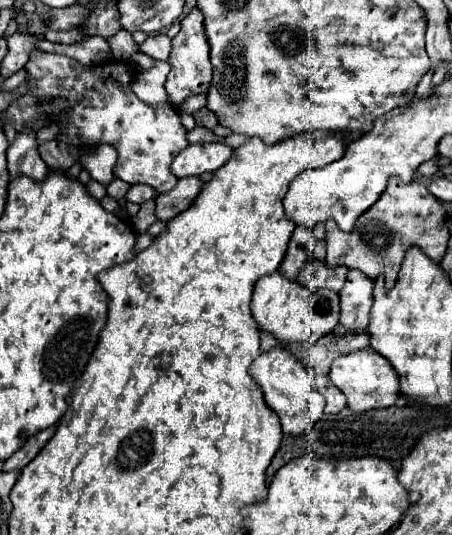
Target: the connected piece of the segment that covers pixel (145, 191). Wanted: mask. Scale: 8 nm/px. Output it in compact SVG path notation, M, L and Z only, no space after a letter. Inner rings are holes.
M135 184L135 186L131 186L131 190L127 192L127 200L129 202L135 202L135 204L143 204L143 202L147 202L147 200L155 200L159 196L159 192L155 190L155 188L151 188L151 186L147 186L147 184Z

